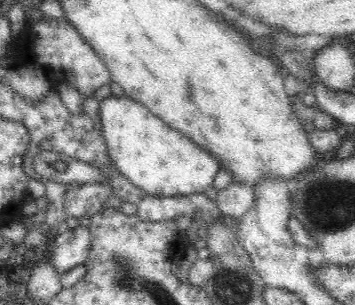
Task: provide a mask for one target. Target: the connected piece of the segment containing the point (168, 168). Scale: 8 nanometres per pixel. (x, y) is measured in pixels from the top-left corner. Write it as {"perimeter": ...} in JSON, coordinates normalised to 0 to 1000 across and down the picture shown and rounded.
{"perimeter":[[[355,315],[301,318],[282,331],[279,374],[304,515],[335,567],[411,639],[493,646],[575,633],[628,551],[617,518],[485,423],[375,325]]]}

